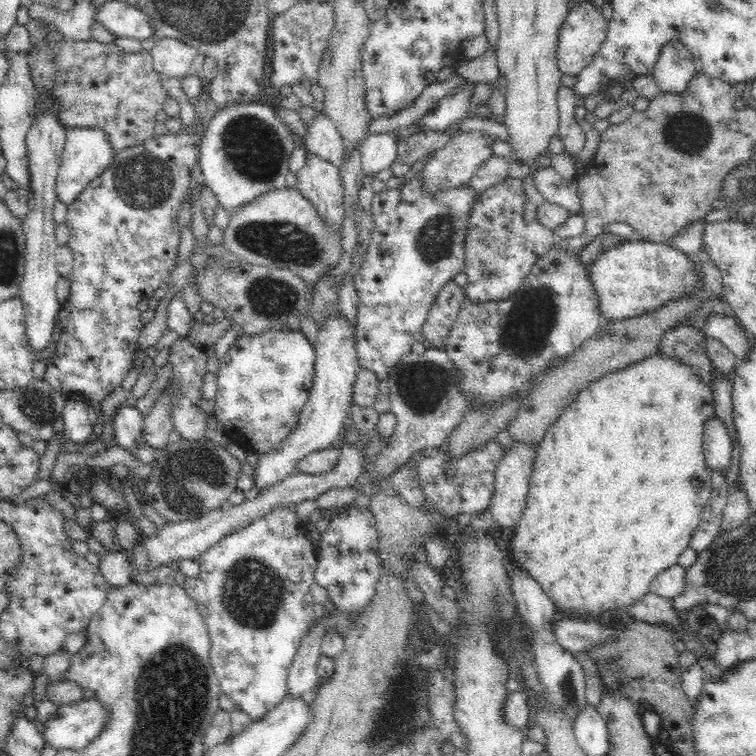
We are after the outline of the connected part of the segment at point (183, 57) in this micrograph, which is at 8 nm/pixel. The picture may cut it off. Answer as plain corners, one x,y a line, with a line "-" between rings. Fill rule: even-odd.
154,38
151,49
153,69
170,78
184,78
192,74
192,62
198,52
188,44
173,38

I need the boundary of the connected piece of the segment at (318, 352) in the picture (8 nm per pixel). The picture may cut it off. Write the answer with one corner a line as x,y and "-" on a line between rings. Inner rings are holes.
332,317
332,320
324,324
324,328
320,328
316,338
313,386
297,425
278,446
256,456
256,467
250,468
249,474
252,475
253,487
258,489
258,494
266,487
281,483
281,480
291,474
298,473
298,462
324,448
331,448
334,442
340,439
343,423
346,421
346,412
352,405
353,387
358,371
352,328
345,317

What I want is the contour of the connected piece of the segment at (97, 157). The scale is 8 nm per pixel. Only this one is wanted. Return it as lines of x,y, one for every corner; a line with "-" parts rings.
69,128
65,131
67,134
57,176
56,192
57,200
68,206
76,200
77,196
80,196
91,180
108,168
115,152
102,129

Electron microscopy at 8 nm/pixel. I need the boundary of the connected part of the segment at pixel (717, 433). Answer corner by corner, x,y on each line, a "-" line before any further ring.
709,418
703,428
703,456
710,471
716,471
726,478
731,464
733,440
725,424
718,418

